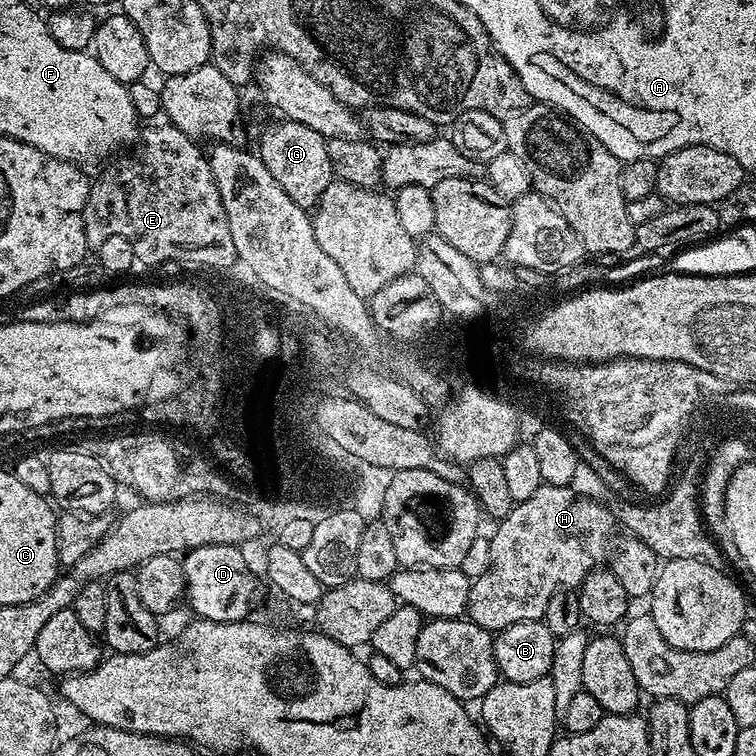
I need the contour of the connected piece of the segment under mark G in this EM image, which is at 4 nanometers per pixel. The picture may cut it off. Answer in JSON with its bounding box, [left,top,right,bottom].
[258,118,334,210]

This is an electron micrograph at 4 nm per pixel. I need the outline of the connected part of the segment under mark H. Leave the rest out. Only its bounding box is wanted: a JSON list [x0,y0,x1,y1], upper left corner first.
[467,483,614,634]

